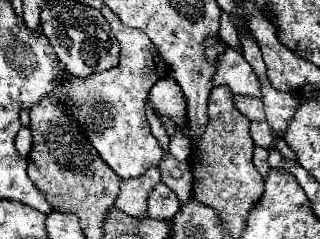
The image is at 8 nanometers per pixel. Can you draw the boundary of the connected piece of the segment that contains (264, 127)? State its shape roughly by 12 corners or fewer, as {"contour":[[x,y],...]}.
{"contour":[[251,122],[251,138],[261,148],[275,140],[267,122]]}

